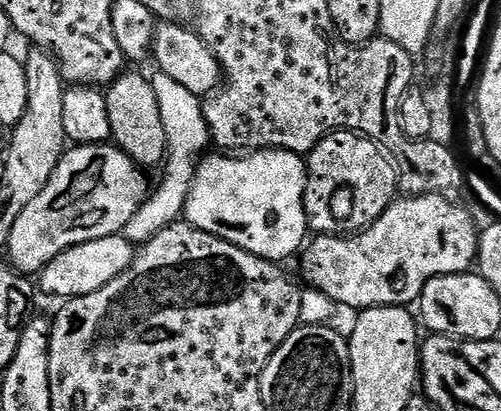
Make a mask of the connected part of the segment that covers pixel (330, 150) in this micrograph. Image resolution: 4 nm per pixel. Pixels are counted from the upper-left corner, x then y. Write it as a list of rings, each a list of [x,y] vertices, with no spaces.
[[[340,130],[323,137],[306,157],[307,193],[303,205],[310,231],[329,236],[361,232],[393,203],[399,173],[392,157],[374,140],[358,132]]]

